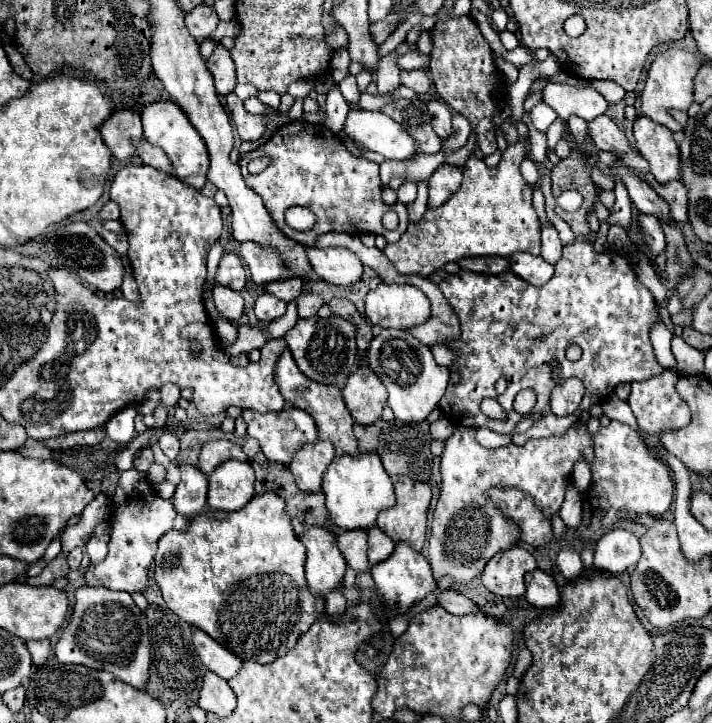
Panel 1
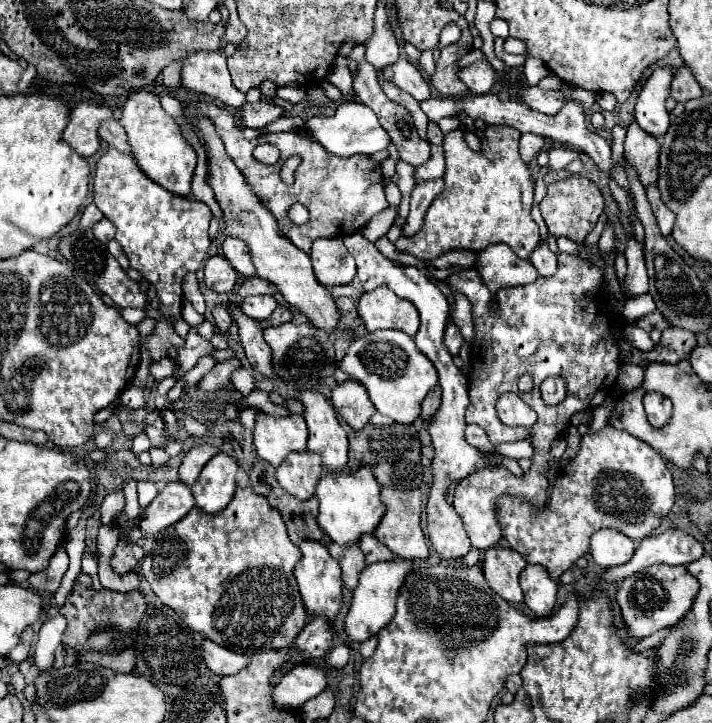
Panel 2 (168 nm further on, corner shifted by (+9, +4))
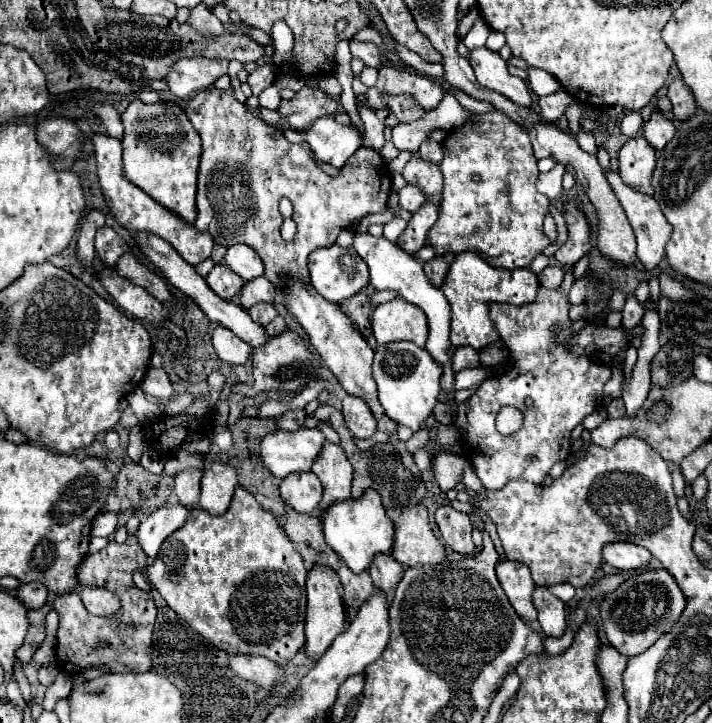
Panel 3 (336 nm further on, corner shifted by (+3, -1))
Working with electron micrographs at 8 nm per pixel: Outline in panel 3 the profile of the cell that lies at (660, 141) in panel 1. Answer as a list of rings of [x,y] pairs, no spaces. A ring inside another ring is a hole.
[[[644,136],[630,138],[618,154],[620,178],[624,180],[624,184],[642,194],[654,194],[652,172],[656,168],[656,160],[656,150]]]

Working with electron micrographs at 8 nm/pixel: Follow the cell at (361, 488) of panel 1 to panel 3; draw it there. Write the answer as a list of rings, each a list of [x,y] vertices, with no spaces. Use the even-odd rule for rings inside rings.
[[[368,488],[360,498],[350,498],[330,504],[330,508],[326,508],[322,516],[322,522],[324,522],[326,544],[340,554],[340,558],[354,574],[364,572],[370,566],[374,554],[392,550],[394,526],[392,520],[386,516],[380,494],[372,488]]]

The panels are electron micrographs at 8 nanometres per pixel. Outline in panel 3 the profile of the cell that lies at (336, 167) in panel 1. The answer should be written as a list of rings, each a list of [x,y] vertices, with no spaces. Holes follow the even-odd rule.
[[[216,88],[198,92],[188,102],[186,116],[202,138],[202,158],[200,158],[198,198],[196,198],[198,222],[194,222],[194,226],[206,228],[206,232],[212,234],[214,242],[220,242],[224,246],[232,246],[236,242],[244,242],[252,246],[266,266],[266,278],[274,282],[274,286],[280,284],[278,276],[282,274],[296,276],[306,282],[308,256],[312,250],[334,244],[342,230],[354,226],[358,220],[362,220],[368,214],[378,214],[386,210],[388,194],[392,188],[390,168],[386,166],[382,156],[372,148],[360,148],[354,156],[346,160],[338,176],[330,176],[314,164],[314,160],[310,158],[308,144],[290,144],[278,126],[270,126],[260,118],[256,118],[252,112],[248,112],[246,104],[234,98],[232,92],[224,92]],[[280,198],[288,198],[294,206],[292,220],[296,222],[298,232],[292,242],[286,242],[280,236],[280,224],[284,220],[278,210]]]

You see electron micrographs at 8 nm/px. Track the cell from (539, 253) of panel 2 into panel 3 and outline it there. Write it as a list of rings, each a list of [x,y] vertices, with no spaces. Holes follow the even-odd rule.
[[[546,266],[540,274],[538,274],[540,286],[544,288],[558,288],[564,280],[564,270],[560,266]]]

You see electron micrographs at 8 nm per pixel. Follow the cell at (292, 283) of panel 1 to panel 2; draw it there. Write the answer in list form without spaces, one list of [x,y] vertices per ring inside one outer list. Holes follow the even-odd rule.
[[[248,277],[240,287],[238,287],[238,295],[240,297],[248,297],[248,295],[274,295],[276,287],[260,277]]]

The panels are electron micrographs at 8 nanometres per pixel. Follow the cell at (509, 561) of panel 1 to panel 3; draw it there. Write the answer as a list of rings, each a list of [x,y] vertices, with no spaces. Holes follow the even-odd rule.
[[[500,560],[496,564],[496,576],[514,610],[528,622],[536,620],[536,608],[532,604],[532,590],[536,588],[536,584],[532,582],[530,568],[520,562]]]

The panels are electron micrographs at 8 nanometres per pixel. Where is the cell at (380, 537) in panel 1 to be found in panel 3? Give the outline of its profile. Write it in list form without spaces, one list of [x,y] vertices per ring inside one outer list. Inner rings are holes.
[[[376,554],[368,572],[376,588],[384,592],[392,592],[404,574],[404,566],[398,560],[394,560],[392,554]]]

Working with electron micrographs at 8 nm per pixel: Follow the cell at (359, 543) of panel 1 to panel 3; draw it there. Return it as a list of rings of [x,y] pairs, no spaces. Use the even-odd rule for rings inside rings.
[[[342,564],[338,568],[338,576],[344,586],[344,602],[352,608],[360,608],[374,592],[374,582],[370,580],[368,570],[354,574],[350,572],[350,568],[346,568],[346,564]]]

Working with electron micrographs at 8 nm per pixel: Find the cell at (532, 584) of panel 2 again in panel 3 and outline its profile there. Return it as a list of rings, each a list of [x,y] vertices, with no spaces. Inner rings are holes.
[[[536,586],[532,602],[538,610],[538,622],[546,636],[562,636],[566,630],[566,604],[546,586]]]

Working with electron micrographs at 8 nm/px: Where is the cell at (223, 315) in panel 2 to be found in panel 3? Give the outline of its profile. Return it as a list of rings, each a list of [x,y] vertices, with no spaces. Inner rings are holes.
[[[216,326],[214,334],[212,334],[212,344],[214,344],[216,354],[232,366],[246,364],[252,354],[252,348],[224,326]]]

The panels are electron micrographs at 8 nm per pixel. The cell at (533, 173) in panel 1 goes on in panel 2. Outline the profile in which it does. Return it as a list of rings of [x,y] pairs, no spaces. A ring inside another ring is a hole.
[[[528,135],[528,137],[522,137],[520,139],[520,155],[526,163],[530,163],[532,157],[536,157],[546,145],[546,139],[540,137],[540,135]]]

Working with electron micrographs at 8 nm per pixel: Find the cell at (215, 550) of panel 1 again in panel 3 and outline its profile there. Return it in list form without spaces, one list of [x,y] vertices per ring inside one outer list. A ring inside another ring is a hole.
[[[242,486],[236,488],[232,504],[222,516],[210,516],[202,508],[192,508],[188,524],[184,524],[182,530],[174,532],[174,536],[170,536],[166,542],[162,542],[162,548],[160,548],[154,564],[148,566],[146,576],[148,576],[150,584],[160,592],[160,596],[168,602],[168,606],[182,620],[186,620],[190,628],[194,628],[198,634],[202,634],[206,640],[210,640],[216,648],[220,648],[220,650],[224,650],[228,654],[258,654],[258,656],[264,656],[268,660],[274,660],[278,664],[286,664],[304,646],[304,612],[306,612],[306,590],[304,590],[306,568],[304,568],[304,560],[302,560],[300,552],[296,552],[294,544],[288,540],[288,536],[282,530],[282,526],[278,524],[276,516],[270,510],[264,510],[262,504],[248,490],[244,490]]]

